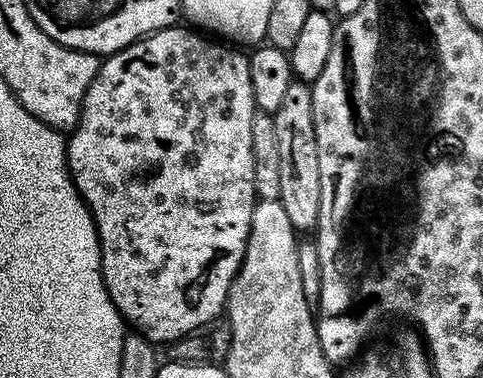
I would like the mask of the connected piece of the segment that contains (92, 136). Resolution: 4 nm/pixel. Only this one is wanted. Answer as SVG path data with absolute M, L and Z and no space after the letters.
M181 24L167 26L166 29L147 34L132 45L125 46L123 50L109 55L98 67L84 96L78 125L69 131L66 143L66 167L70 170L70 178L90 207L90 215L93 216L94 226L98 230L98 243L102 249L102 279L108 288L112 304L116 304L123 319L137 333L155 344L169 344L186 334L201 331L206 328L202 326L208 325L217 314L219 317L225 311L230 286L244 260L256 201L252 181L252 120L256 107L252 96L252 76L248 72L250 59L245 53L233 50L238 49L233 45L223 44L197 29L189 29L185 30Z

